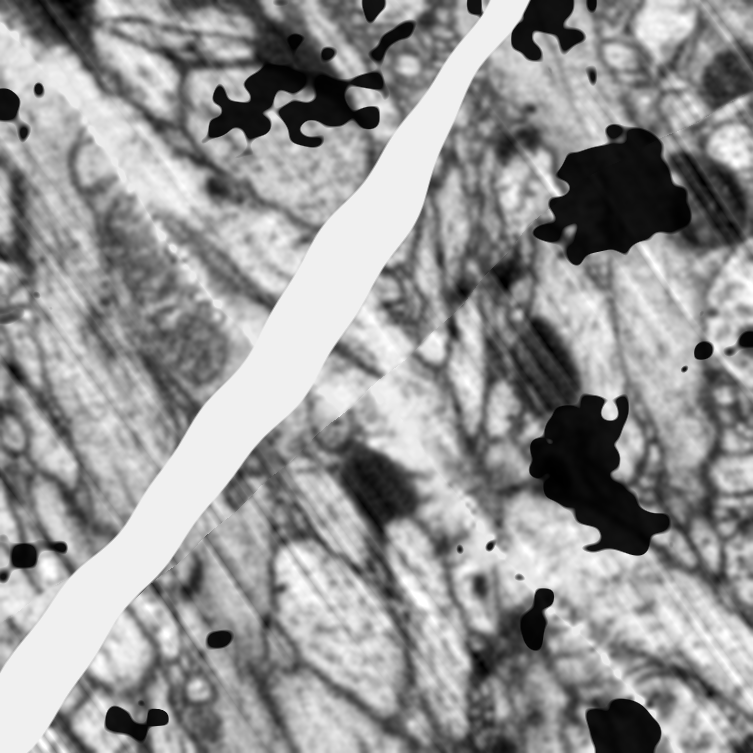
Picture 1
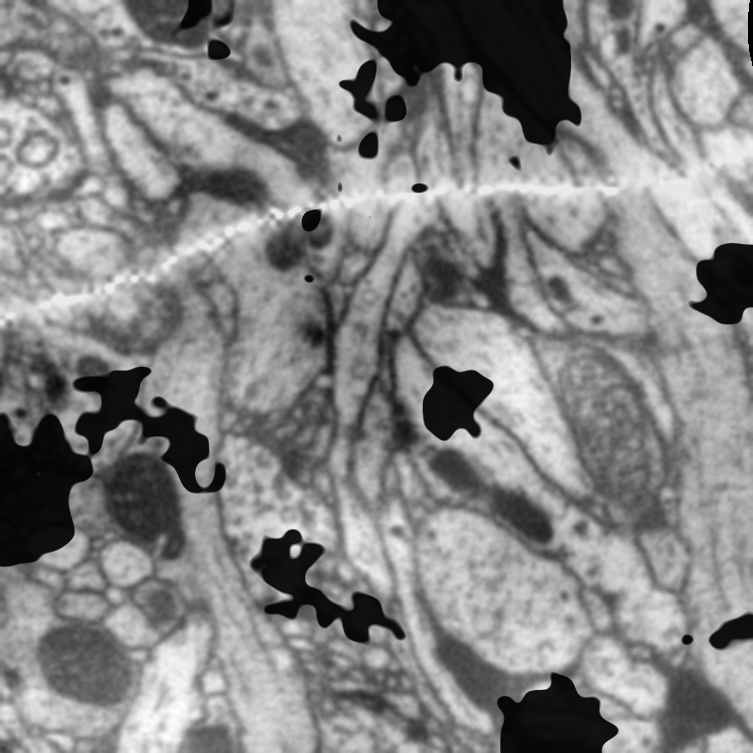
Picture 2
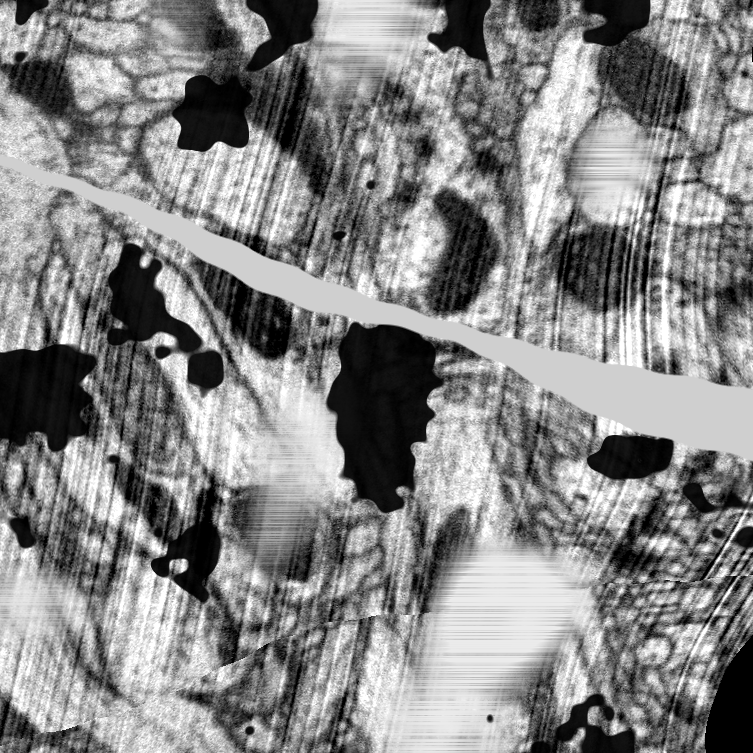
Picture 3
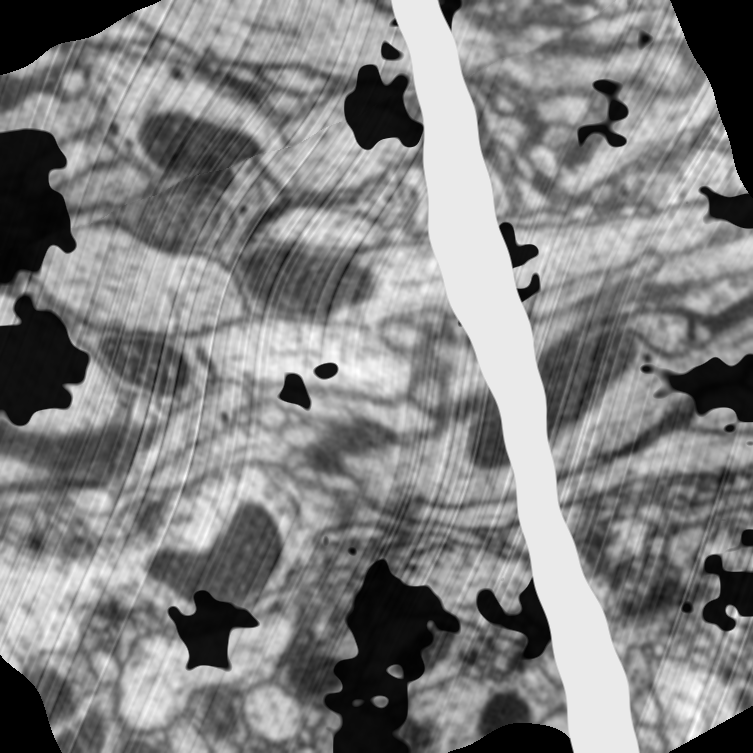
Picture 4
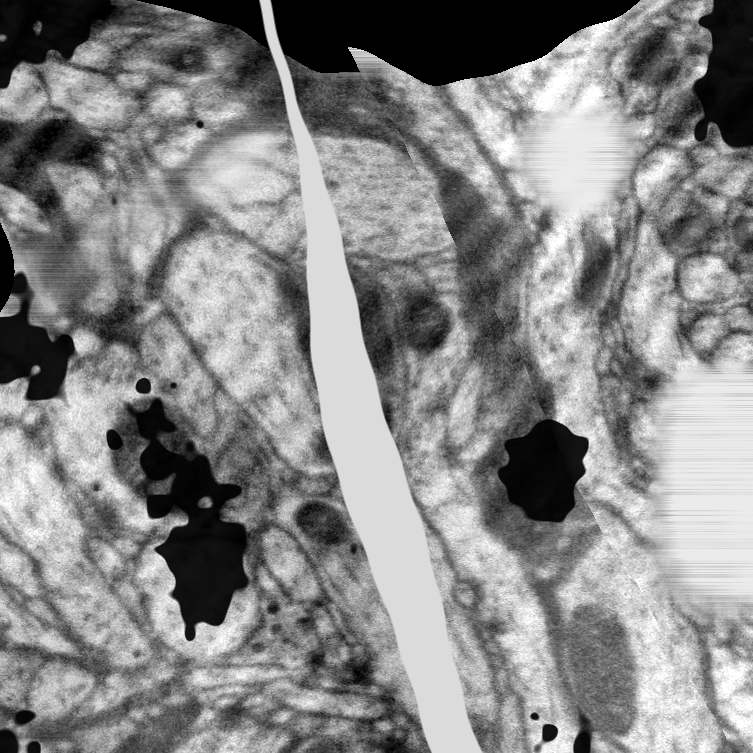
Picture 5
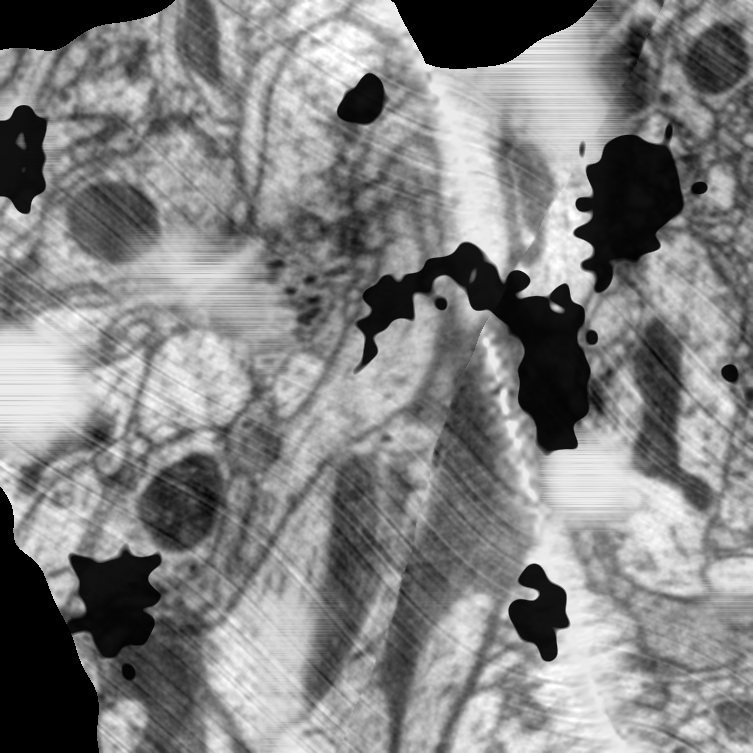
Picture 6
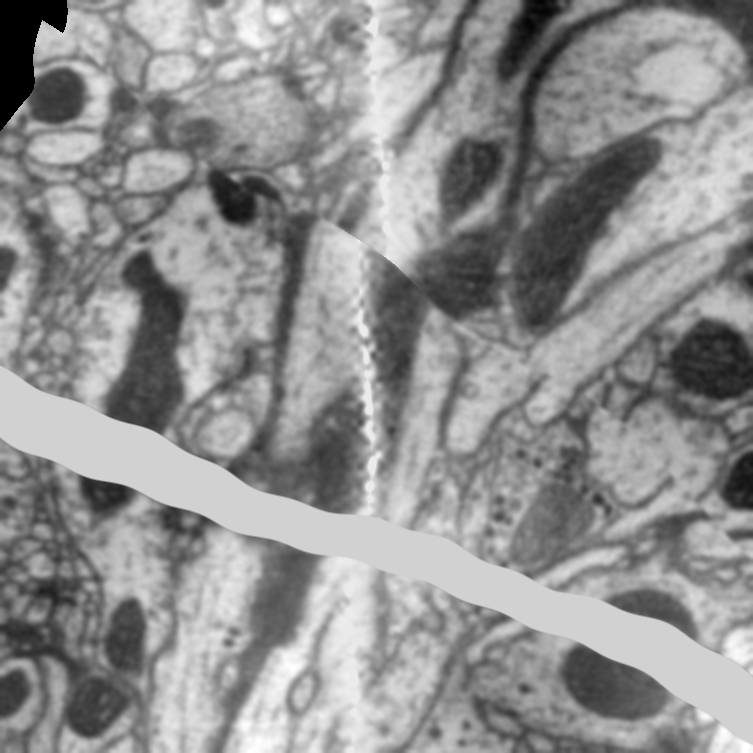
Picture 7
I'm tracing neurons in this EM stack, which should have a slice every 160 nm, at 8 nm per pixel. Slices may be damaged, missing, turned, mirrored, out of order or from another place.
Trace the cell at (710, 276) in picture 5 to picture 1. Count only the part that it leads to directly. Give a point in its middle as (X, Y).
(732, 144)

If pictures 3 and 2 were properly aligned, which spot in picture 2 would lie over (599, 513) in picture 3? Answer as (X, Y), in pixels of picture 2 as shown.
(131, 299)

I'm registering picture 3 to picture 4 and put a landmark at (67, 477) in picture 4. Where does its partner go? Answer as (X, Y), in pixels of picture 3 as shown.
(333, 142)

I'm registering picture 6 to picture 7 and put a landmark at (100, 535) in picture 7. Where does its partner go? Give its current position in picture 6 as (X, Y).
(666, 246)

